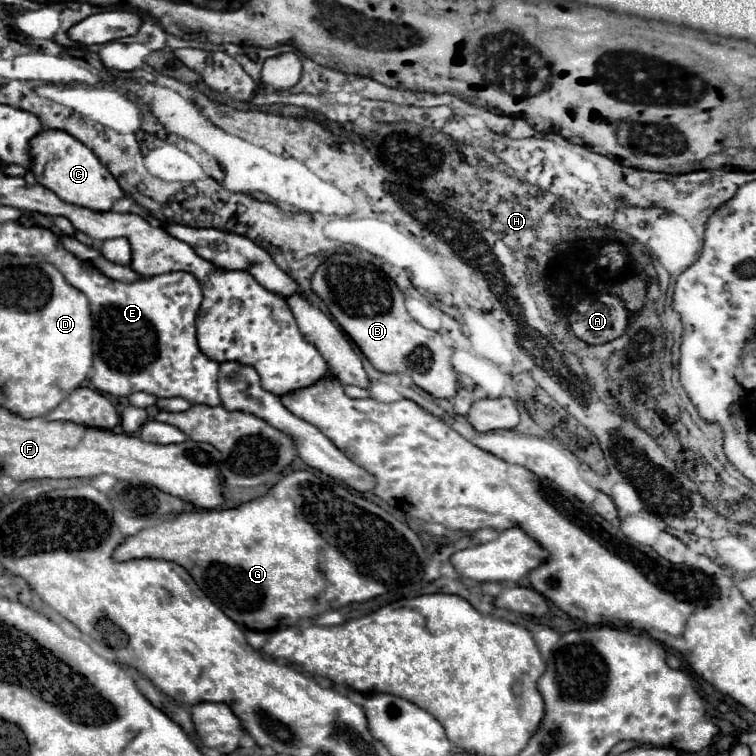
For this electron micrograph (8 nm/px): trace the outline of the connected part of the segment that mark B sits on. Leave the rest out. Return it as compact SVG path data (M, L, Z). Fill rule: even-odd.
M334 253L324 259L310 279L312 291L326 303L338 325L382 373L408 373L412 381L434 397L456 395L456 373L450 365L452 347L446 339L418 325L404 307L404 295L394 281L360 255Z

